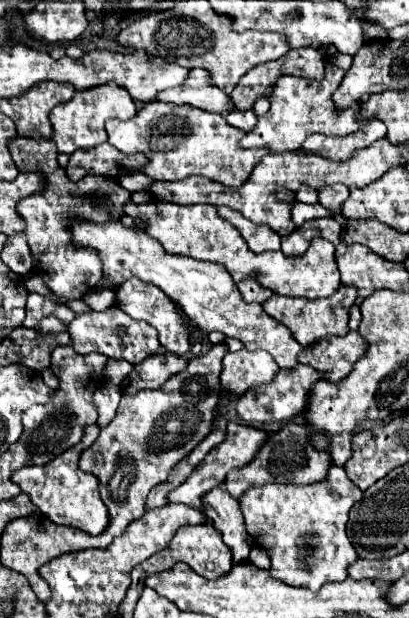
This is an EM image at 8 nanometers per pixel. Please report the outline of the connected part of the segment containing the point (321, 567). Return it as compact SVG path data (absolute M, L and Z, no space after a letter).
M333 465L319 483L253 485L237 501L251 541L271 557L271 575L287 585L317 591L323 583L345 581L347 567L357 561L357 551L345 533L345 525L349 509L361 495L361 489L351 485L345 469Z

